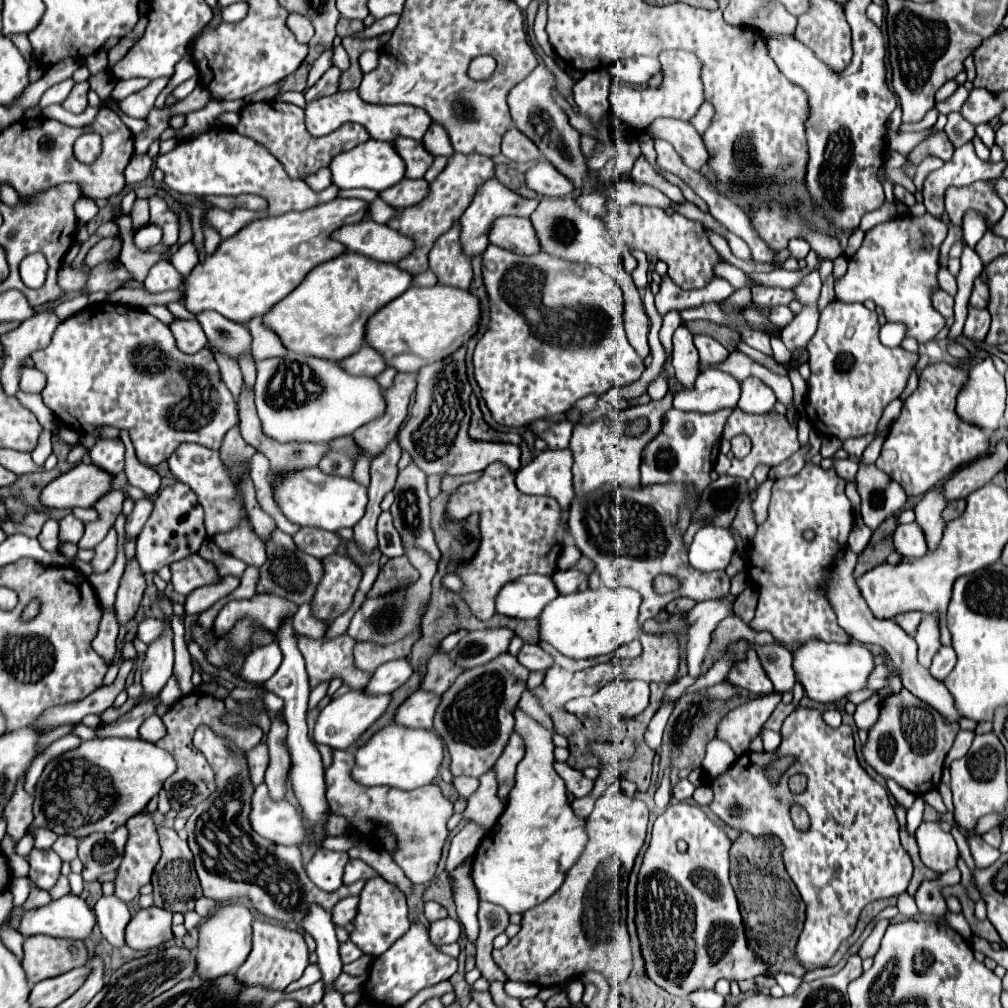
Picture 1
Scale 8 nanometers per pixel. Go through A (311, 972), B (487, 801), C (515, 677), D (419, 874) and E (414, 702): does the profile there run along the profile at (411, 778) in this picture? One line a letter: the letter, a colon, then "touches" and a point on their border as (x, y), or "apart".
A: apart
B: apart
C: touches (441, 741)
D: touches (380, 786)
E: touches (411, 727)

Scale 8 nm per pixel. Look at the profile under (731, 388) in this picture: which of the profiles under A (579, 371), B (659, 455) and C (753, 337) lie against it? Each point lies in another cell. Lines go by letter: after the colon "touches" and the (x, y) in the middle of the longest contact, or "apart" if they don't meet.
A: apart
B: touches (699, 411)
C: apart

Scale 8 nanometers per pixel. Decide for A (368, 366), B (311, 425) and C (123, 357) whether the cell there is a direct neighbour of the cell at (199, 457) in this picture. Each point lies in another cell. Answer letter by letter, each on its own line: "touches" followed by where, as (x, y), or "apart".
A: apart
B: apart
C: touches (193, 443)

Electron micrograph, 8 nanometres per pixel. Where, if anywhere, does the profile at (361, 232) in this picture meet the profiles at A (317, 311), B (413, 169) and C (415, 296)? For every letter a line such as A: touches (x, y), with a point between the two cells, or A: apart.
A: touches (369, 257)
B: apart
C: apart

